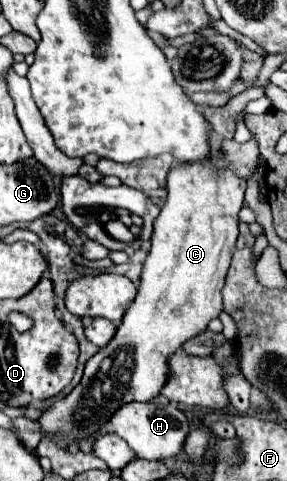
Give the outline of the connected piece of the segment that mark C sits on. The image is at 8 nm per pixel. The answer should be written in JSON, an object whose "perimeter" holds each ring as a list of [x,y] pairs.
{"perimeter":[[[214,150],[214,156],[204,164],[172,168],[166,186],[168,196],[154,222],[152,248],[142,268],[142,284],[116,336],[88,360],[80,384],[38,418],[42,436],[56,432],[62,448],[98,432],[120,406],[154,400],[168,382],[170,356],[192,336],[206,332],[208,322],[224,310],[222,288],[238,238],[238,212],[244,204],[246,182],[232,170],[216,168],[214,158],[218,154]]]}

